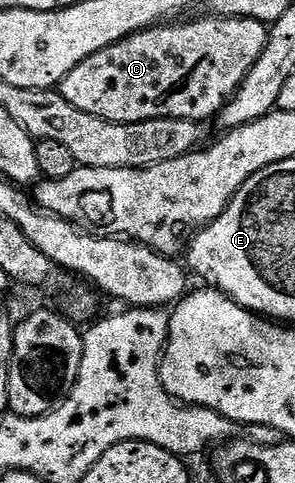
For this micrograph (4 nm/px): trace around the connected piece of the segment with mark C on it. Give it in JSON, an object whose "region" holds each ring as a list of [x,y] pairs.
{"region":[[[204,18],[190,24],[169,22],[164,26],[136,32],[98,53],[91,54],[60,82],[59,91],[75,110],[95,114],[116,124],[134,124],[148,120],[195,120],[206,122],[218,115],[233,99],[247,74],[259,62],[269,41],[269,28],[251,18]]]}

